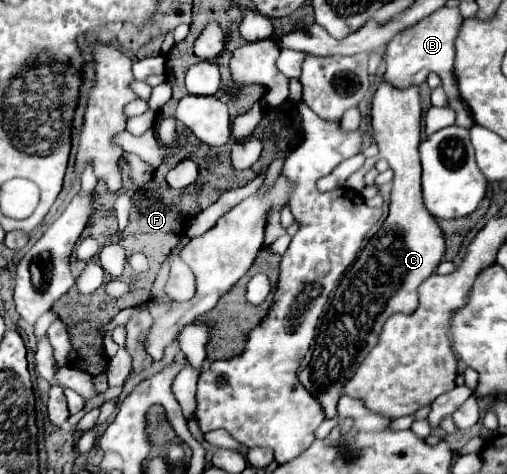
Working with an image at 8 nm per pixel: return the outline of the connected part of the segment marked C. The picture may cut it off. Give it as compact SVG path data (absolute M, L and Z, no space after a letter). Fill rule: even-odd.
M384 77L374 93L372 99L372 139L378 145L380 159L386 159L390 169L394 169L392 179L392 197L390 197L390 213L382 225L382 229L368 241L364 251L360 253L358 261L352 265L354 277L344 277L334 293L332 303L328 305L328 311L322 319L322 325L316 335L314 351L312 351L312 363L306 365L298 379L300 383L312 391L312 395L320 401L324 407L324 417L332 419L338 415L336 405L342 395L344 383L352 379L356 373L356 367L364 361L364 357L370 353L370 349L376 345L380 329L384 321L394 313L412 313L418 307L418 287L422 281L426 281L436 267L440 265L446 245L442 231L438 223L430 217L422 203L422 191L420 191L420 157L418 157L418 145L420 145L420 117L422 117L422 105L420 105L420 91L418 87L406 87L400 91L398 87L392 87L390 83L384 83Z

